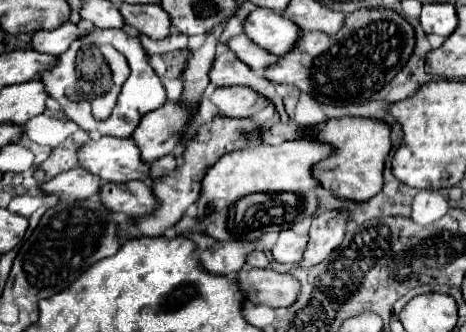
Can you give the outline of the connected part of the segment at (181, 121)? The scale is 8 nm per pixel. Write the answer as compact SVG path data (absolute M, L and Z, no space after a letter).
M167 99L163 107L151 111L149 115L143 115L133 133L133 139L141 151L141 159L153 163L155 159L169 155L173 147L181 145L181 131L185 131L185 127L189 125L189 115L193 115L193 111L179 103L179 99Z

